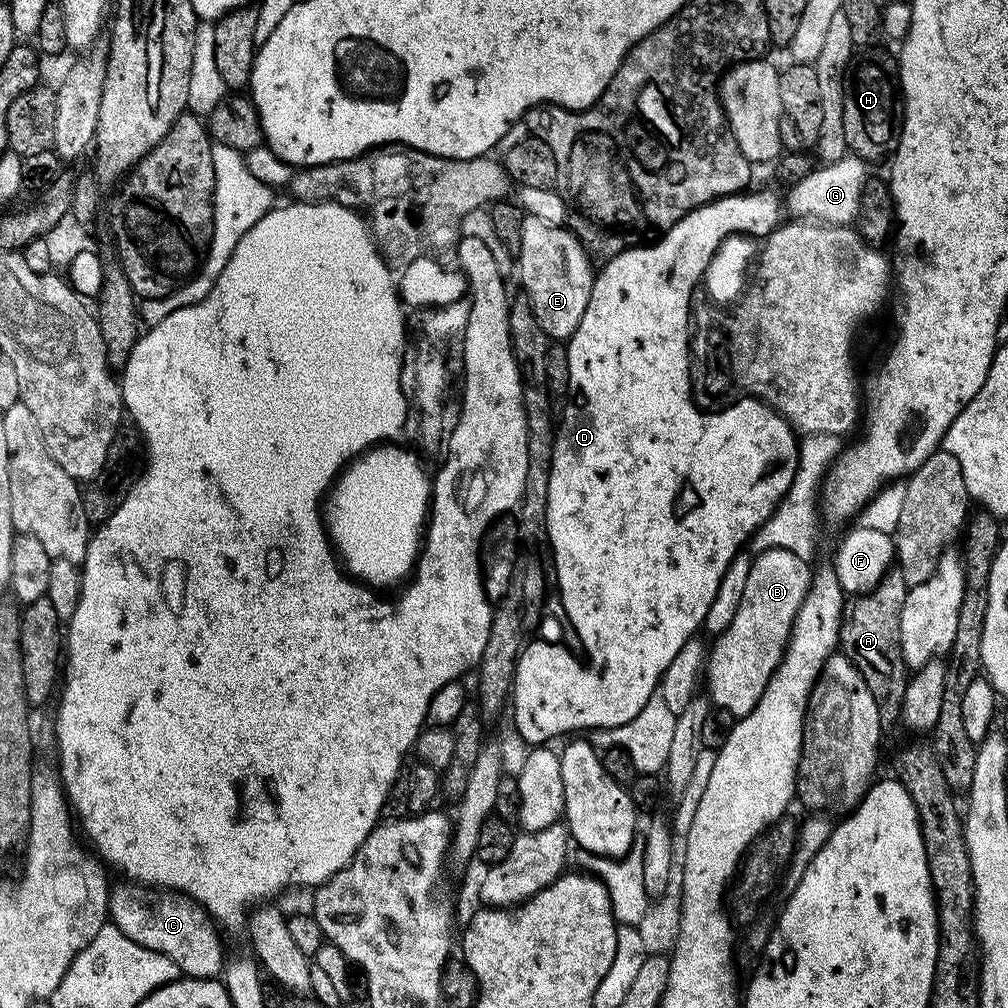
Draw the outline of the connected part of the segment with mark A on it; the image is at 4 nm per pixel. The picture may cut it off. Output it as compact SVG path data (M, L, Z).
M889 570L876 588L853 595L845 603L844 616L840 619L839 651L862 674L874 702L878 702L881 717L895 721L900 714L900 703L906 694L910 670L900 649L902 606L910 585L898 570Z

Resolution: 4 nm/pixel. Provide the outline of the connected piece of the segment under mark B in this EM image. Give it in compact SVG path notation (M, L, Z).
M765 548L752 561L750 578L746 578L746 590L742 593L742 606L738 606L738 614L734 614L734 622L724 632L715 637L716 645L712 648L712 657L708 660L707 695L717 709L724 709L732 718L750 714L762 692L770 682L774 670L782 662L788 640L792 637L792 627L796 621L798 610L812 588L813 569L809 563L790 554L790 550L781 548Z

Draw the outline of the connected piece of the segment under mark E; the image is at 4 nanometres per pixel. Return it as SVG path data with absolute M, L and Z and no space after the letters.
M525 215L520 250L515 257L516 268L520 271L520 284L524 287L523 295L532 308L538 326L552 342L566 342L572 337L574 330L578 330L578 322L582 322L582 314L586 314L586 302L590 302L590 290L594 279L594 267L592 268L591 262L588 261L589 249L575 231L567 232L566 229L567 227L559 224L547 224L538 218Z

